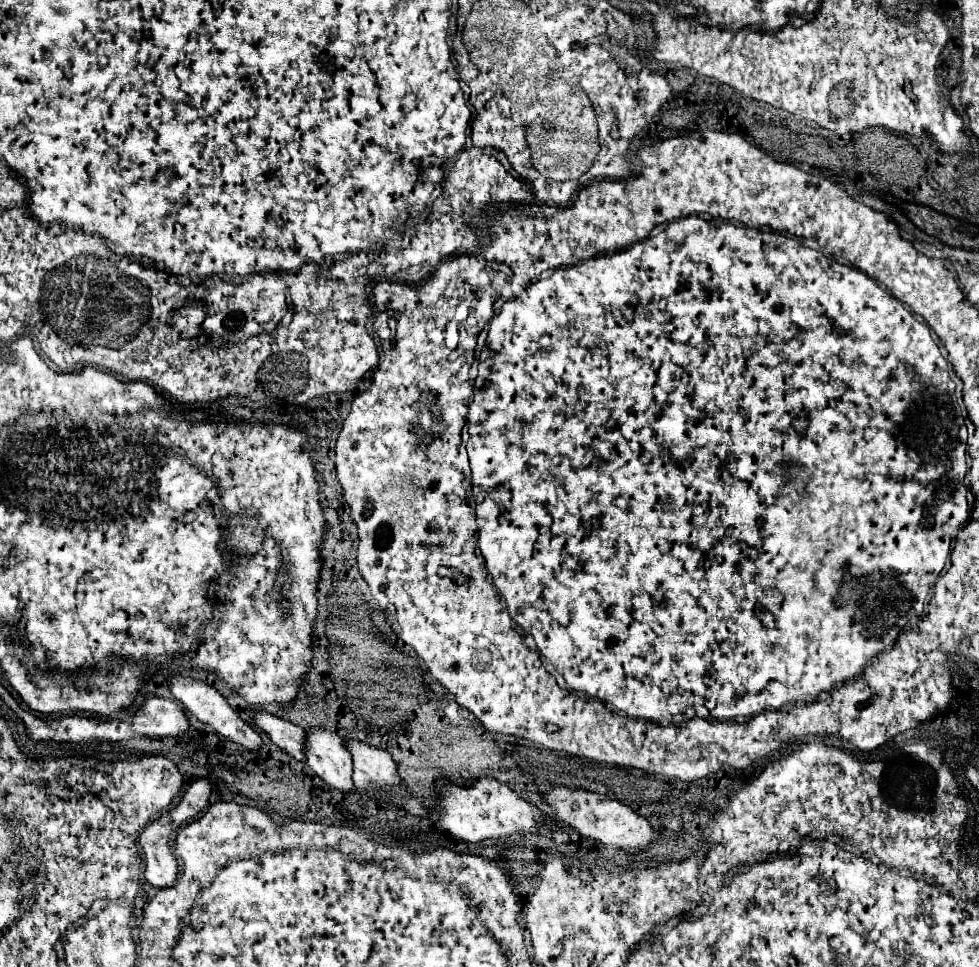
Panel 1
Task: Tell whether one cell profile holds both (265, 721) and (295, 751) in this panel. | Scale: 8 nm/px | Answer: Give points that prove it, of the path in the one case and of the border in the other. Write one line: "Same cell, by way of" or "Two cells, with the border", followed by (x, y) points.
Same cell, by way of (280, 736)

